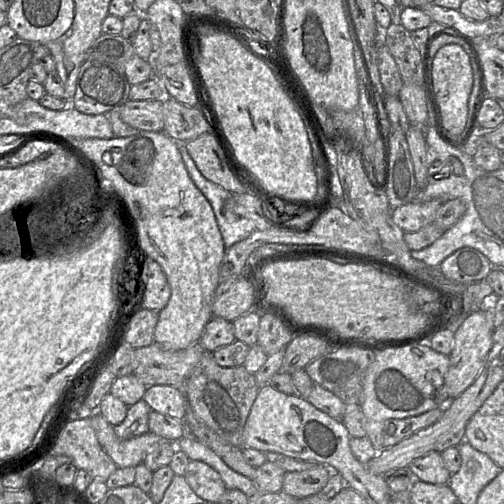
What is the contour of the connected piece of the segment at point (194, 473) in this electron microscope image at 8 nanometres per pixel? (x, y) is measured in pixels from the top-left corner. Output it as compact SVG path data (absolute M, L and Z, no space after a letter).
M190 461L184 478L194 491L203 500L220 503L226 486L220 475L209 465L200 461Z

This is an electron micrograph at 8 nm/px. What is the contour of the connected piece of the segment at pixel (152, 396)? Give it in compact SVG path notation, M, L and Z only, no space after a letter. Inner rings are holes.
M167 385L147 387L143 400L153 411L184 421L186 396L182 390Z

